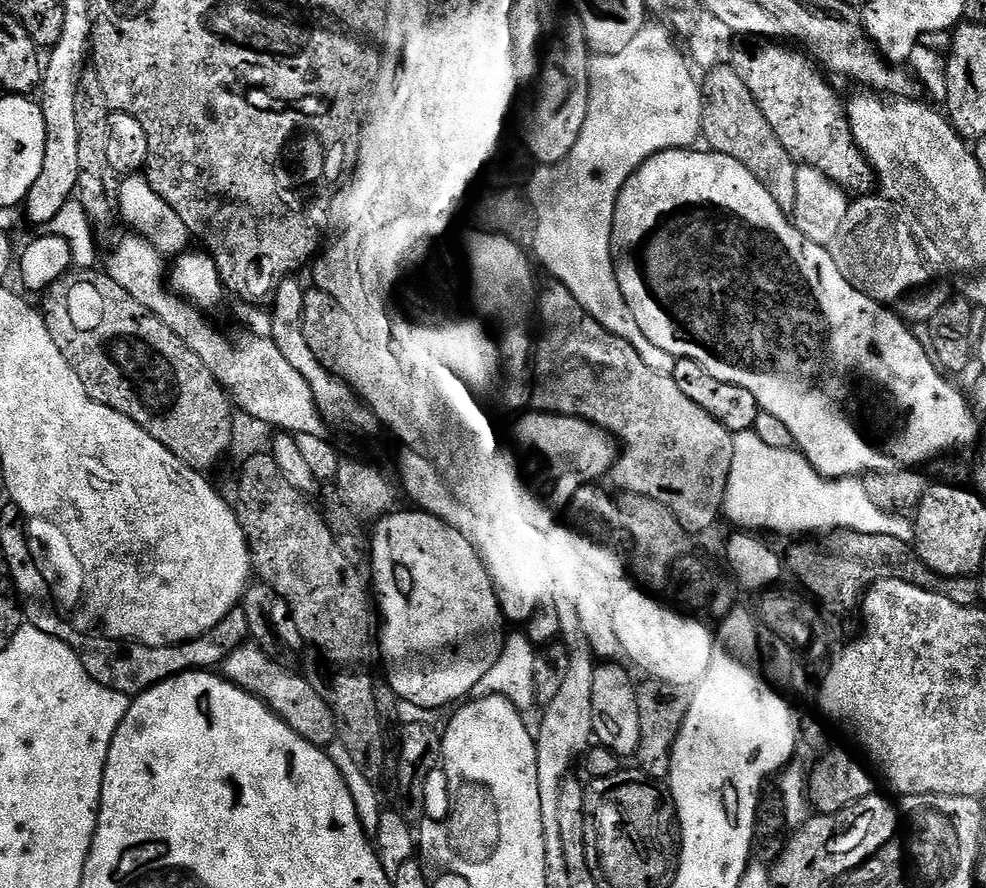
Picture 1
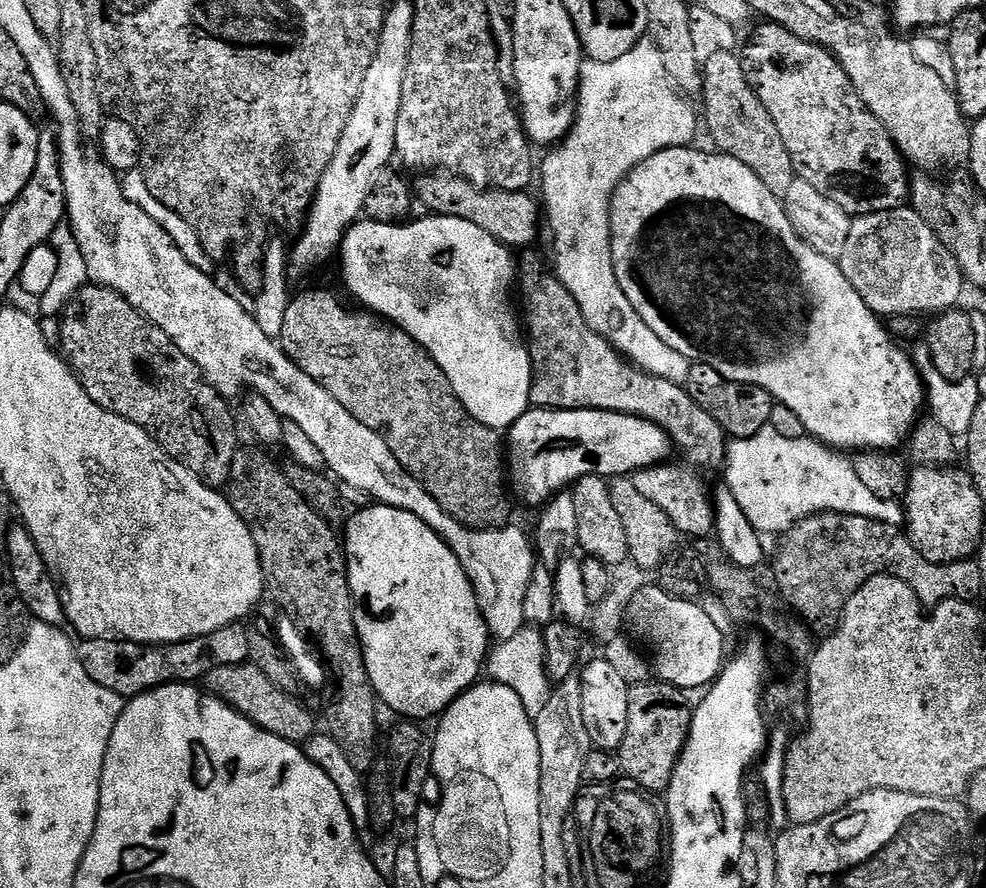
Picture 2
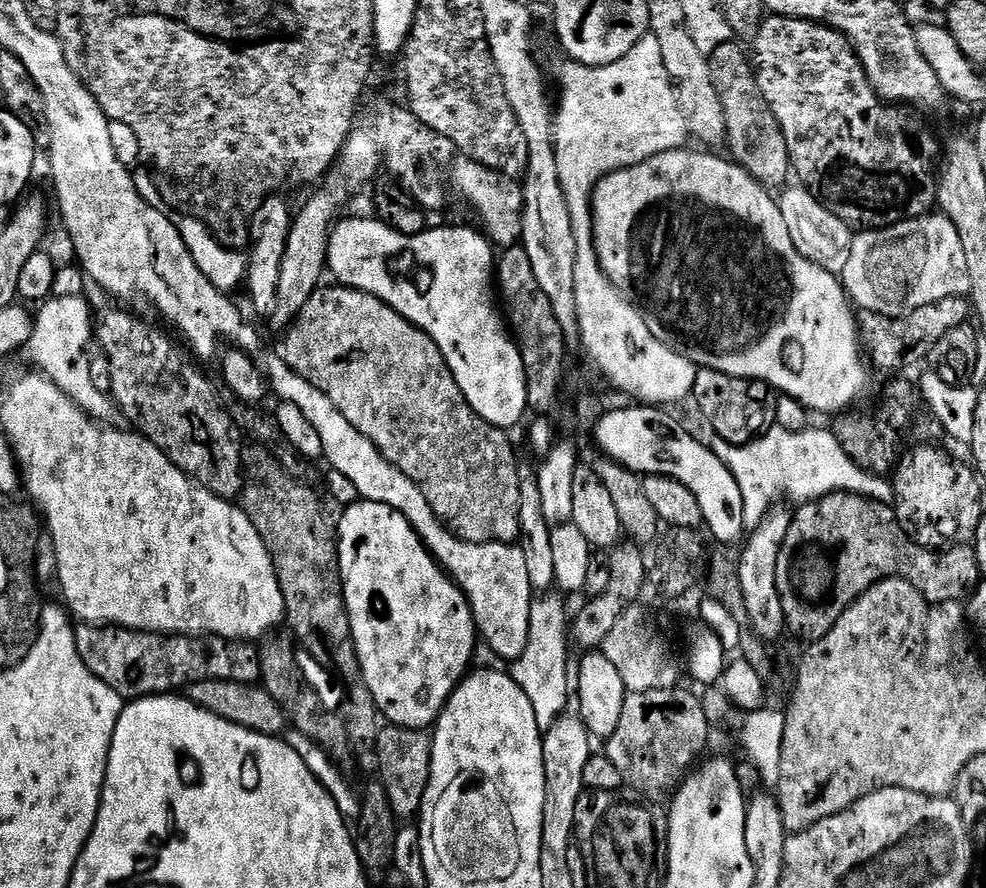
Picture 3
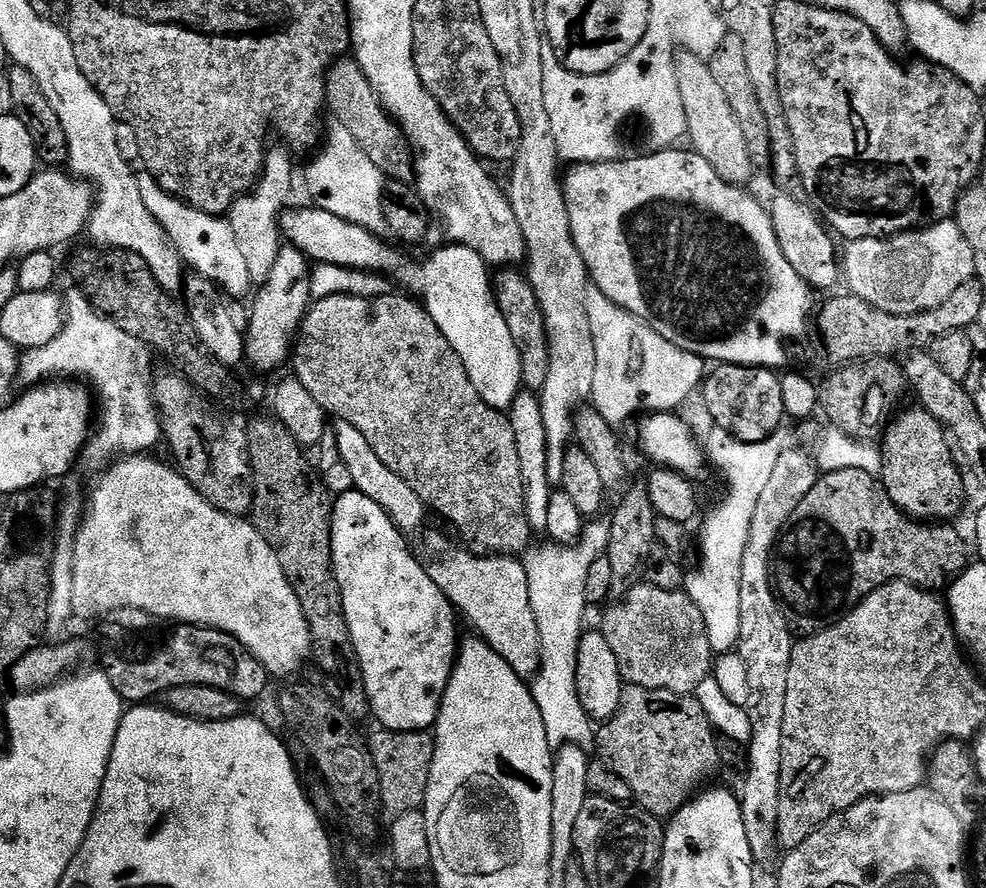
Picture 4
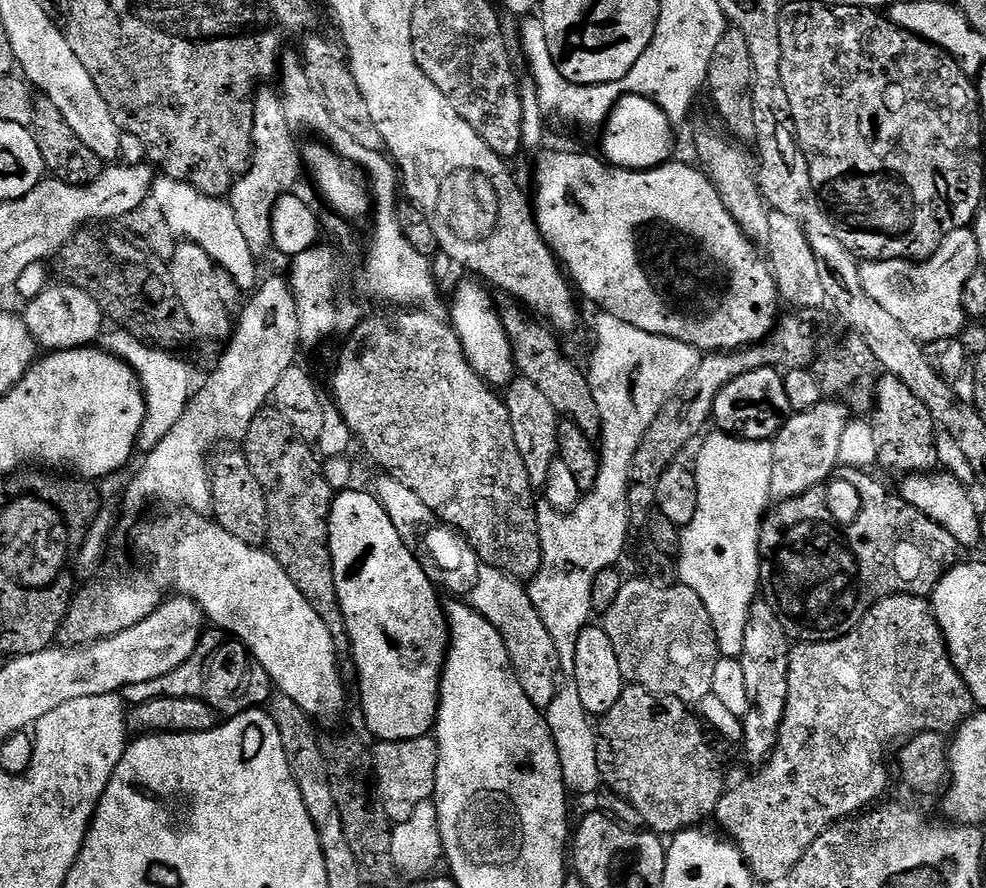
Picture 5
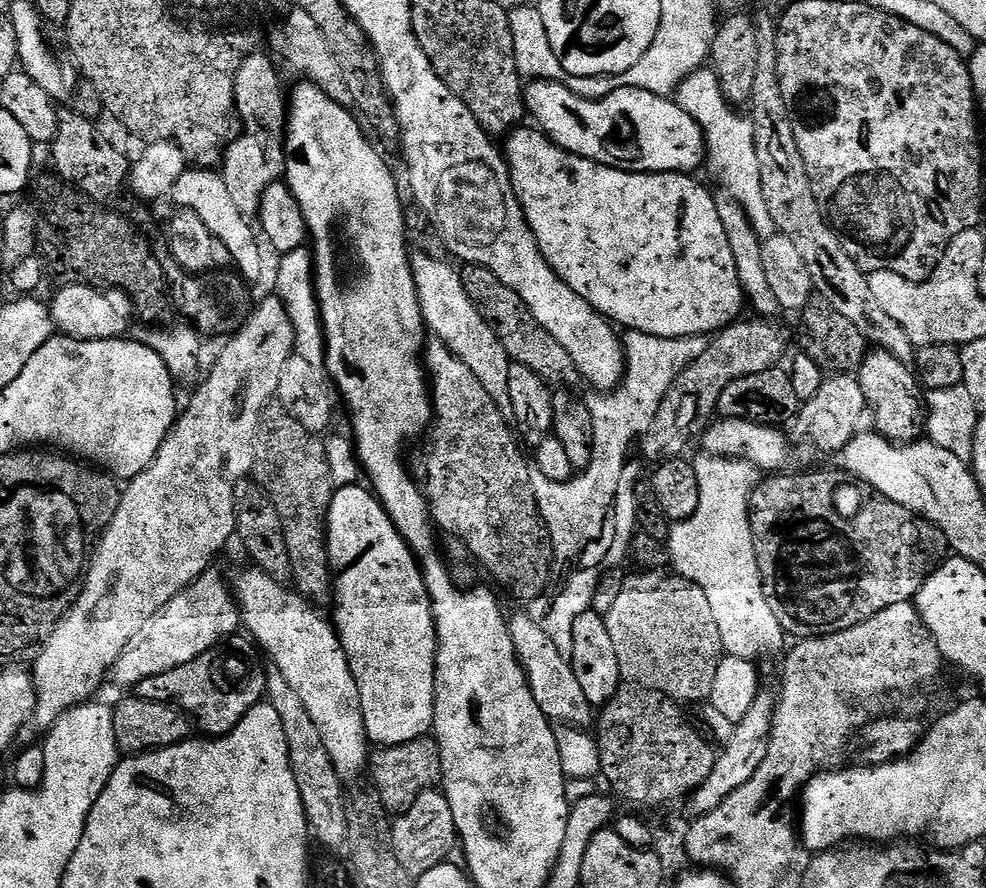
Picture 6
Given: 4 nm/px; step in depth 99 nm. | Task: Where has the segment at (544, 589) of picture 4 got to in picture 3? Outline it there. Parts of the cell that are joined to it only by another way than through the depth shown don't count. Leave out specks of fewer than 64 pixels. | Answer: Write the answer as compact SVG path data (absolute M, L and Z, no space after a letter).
M544 594L533 599L530 610L530 634L526 642L526 650L510 668L510 675L518 686L530 698L530 706L534 706L534 718L538 718L538 726L545 730L554 726L554 722L563 716L570 700L570 672L568 676L568 648L570 649L570 612L556 594Z

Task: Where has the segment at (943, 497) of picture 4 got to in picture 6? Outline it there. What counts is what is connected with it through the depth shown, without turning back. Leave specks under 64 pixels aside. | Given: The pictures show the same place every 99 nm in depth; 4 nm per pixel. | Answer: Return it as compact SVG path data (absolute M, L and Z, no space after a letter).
M873 347L864 355L858 369L858 379L870 420L872 416L876 423L875 431L879 435L897 444L910 444L925 435L926 400L922 395L922 385L915 371L905 361L894 358L894 354L886 350Z

